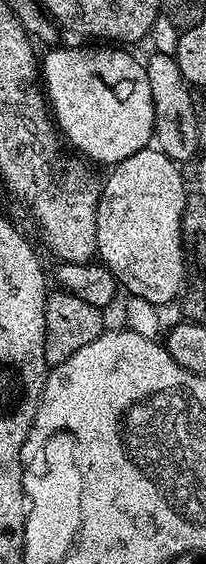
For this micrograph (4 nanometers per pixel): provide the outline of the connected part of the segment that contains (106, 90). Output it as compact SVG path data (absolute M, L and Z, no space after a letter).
M50 48L45 55L40 58L40 82L44 87L46 101L50 107L50 113L65 141L81 157L89 160L91 163L97 164L99 167L113 168L122 162L128 156L132 156L136 152L147 149L151 145L154 137L154 109L152 108L152 88L148 88L148 76L146 75L145 65L141 61L137 62L132 55L129 54L129 49L126 48L106 48L110 50L54 50L58 48Z

